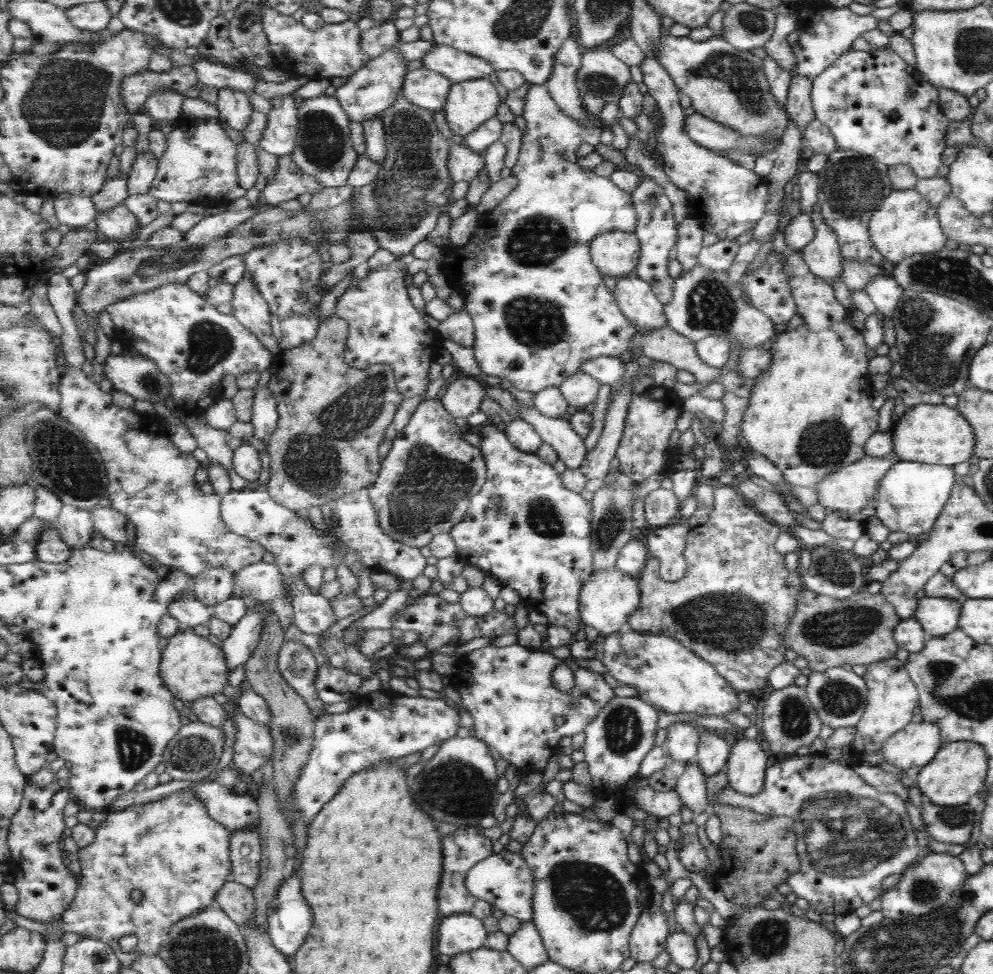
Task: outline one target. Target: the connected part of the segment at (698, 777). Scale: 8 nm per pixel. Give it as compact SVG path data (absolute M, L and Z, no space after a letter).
M695 763L685 767L683 776L679 778L677 786L674 789L679 793L683 803L694 815L705 812L707 816L711 815L711 807L707 803L707 794L705 794L705 777L695 766Z

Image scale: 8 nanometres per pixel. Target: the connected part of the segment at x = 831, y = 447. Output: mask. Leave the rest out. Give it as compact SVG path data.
M779 229L775 231L772 246L783 264L781 272L787 280L796 310L785 331L766 345L770 363L753 379L749 406L741 421L740 438L752 451L764 456L787 483L816 488L824 476L864 456L863 445L876 431L878 412L868 403L871 388L866 377L866 346L861 332L851 326L850 311L835 300L830 284L807 271L799 250L784 243L783 233Z

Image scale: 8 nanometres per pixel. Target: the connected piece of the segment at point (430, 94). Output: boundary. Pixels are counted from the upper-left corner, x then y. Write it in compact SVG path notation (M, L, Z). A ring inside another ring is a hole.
M422 66L406 74L402 94L417 106L439 111L447 104L452 84L445 74Z

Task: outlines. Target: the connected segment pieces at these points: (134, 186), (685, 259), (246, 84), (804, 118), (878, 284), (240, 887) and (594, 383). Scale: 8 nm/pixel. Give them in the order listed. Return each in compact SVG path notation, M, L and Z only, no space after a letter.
M150 150L144 153L136 153L132 170L127 174L130 195L150 192L150 186L157 176L159 161Z
M695 216L686 217L678 225L678 243L676 244L678 257L676 259L683 266L683 273L691 272L697 266L703 234Z
M199 61L192 64L198 72L198 80L207 86L215 88L234 88L244 93L253 92L260 77L250 72L241 71L224 64L211 64L207 61Z
M793 76L790 79L784 111L788 118L800 130L801 135L807 123L814 119L814 112L810 101L810 88L812 82L802 76Z
M875 276L875 280L867 282L867 286L863 288L862 292L867 294L874 308L883 317L892 320L892 312L899 302L903 290L897 286L891 276Z
M232 879L218 892L216 902L241 926L253 921L257 910L253 889Z
M582 370L573 377L567 378L560 386L563 397L571 407L585 407L596 402L599 394L599 379L593 378L590 374L585 374Z

